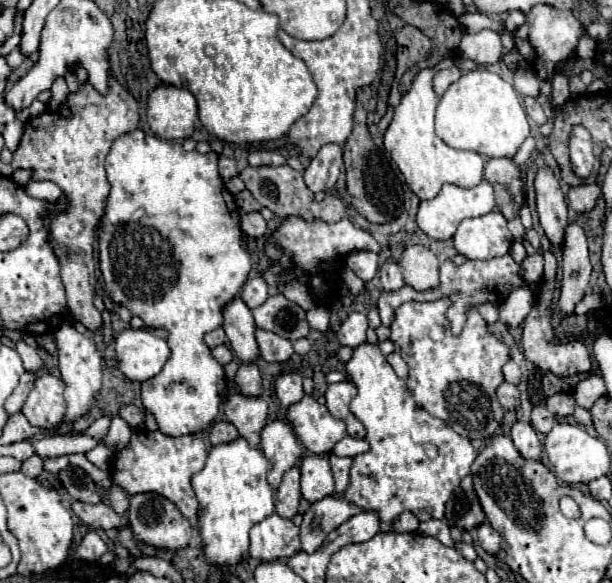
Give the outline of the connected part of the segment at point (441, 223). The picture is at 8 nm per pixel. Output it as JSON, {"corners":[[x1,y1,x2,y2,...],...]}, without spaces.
{"corners":[[483,180,481,184,477,184,473,188,461,188,461,186,455,186,455,184,445,184,433,200,423,200,419,204,417,224,429,238,447,240,447,238,453,238,453,234,455,234,455,230,457,230,457,226,463,218,483,216,483,214,493,212,495,208,497,208,495,192,493,192,491,182,487,182,487,180]]}

